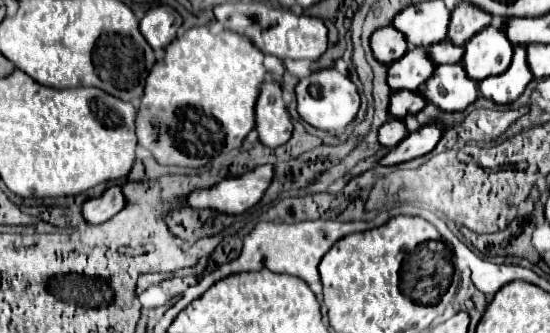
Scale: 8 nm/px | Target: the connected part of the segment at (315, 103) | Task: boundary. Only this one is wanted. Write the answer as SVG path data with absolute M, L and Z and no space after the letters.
M325 67L303 77L295 87L295 97L297 97L297 113L301 115L301 119L329 133L343 131L359 111L357 87L349 81L347 75L339 73L335 67Z

